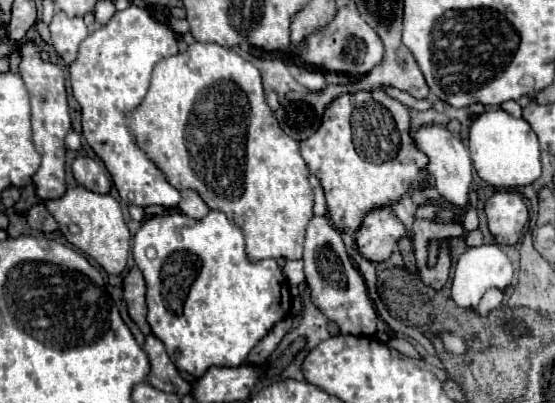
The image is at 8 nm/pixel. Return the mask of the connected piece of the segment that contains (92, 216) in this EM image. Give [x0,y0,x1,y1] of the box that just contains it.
[46,187,130,275]

